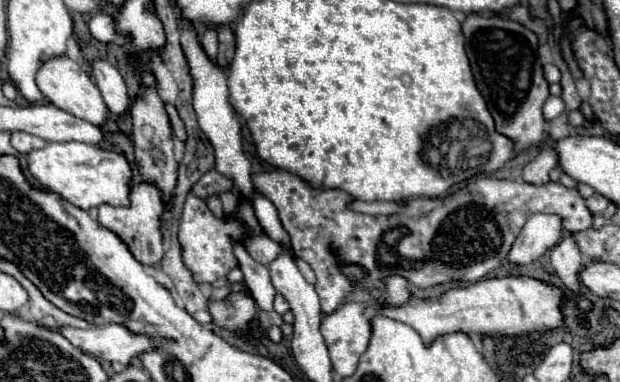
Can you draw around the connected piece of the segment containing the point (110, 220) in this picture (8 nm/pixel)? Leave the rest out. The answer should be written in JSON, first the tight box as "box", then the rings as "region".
{"box":[98,182,166,264],"region":[[[142,182],[136,184],[130,192],[130,200],[132,204],[128,208],[122,206],[108,206],[102,204],[98,208],[98,222],[112,230],[114,234],[118,234],[130,248],[130,252],[134,254],[134,258],[142,264],[158,264],[164,256],[164,236],[162,236],[162,214],[166,210],[166,202],[164,202],[164,194],[158,186]]]}

